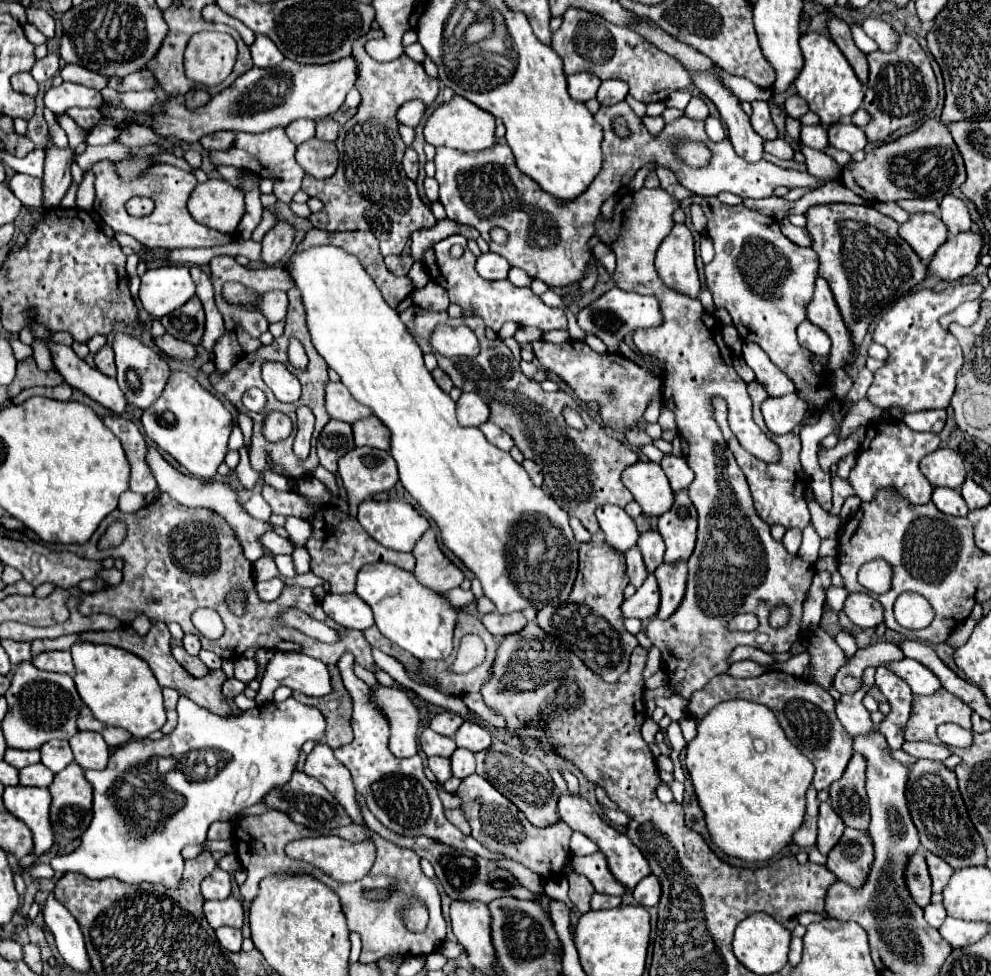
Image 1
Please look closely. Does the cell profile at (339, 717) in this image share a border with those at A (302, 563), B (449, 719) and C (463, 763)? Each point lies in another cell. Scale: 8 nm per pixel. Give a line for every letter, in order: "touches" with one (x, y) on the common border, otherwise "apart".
A: apart
B: apart
C: apart

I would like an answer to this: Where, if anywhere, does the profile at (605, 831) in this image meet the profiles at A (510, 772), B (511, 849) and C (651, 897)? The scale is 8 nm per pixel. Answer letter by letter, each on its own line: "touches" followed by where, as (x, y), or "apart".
A: touches (557, 808)
B: touches (567, 825)
C: touches (641, 879)

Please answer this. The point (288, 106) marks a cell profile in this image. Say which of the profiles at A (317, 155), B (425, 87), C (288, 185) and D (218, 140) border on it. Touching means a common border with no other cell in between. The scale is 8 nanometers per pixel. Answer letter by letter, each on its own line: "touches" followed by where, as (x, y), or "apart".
A: apart
B: touches (356, 68)
C: touches (260, 131)
D: touches (215, 132)

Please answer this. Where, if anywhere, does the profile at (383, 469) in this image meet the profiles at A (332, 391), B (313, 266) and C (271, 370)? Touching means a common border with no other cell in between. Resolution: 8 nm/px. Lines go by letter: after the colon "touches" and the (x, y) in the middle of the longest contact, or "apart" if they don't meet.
A: apart
B: touches (396, 465)
C: apart

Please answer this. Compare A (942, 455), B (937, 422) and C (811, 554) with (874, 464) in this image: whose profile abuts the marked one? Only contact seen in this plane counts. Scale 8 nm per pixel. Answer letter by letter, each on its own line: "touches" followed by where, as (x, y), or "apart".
A: touches (921, 471)
B: touches (918, 431)
C: apart

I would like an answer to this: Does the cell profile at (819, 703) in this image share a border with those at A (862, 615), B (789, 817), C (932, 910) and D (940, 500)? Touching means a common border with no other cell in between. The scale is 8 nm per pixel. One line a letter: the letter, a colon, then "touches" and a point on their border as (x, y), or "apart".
A: apart
B: touches (779, 725)
C: apart
D: apart

